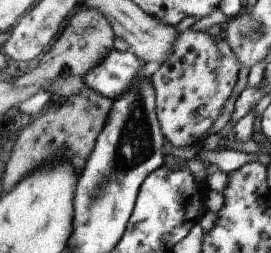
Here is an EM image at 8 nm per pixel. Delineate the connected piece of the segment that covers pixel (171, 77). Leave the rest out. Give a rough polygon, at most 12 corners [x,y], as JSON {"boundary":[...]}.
{"boundary":[[188,27],[153,74],[162,134],[202,143],[241,67]]}

